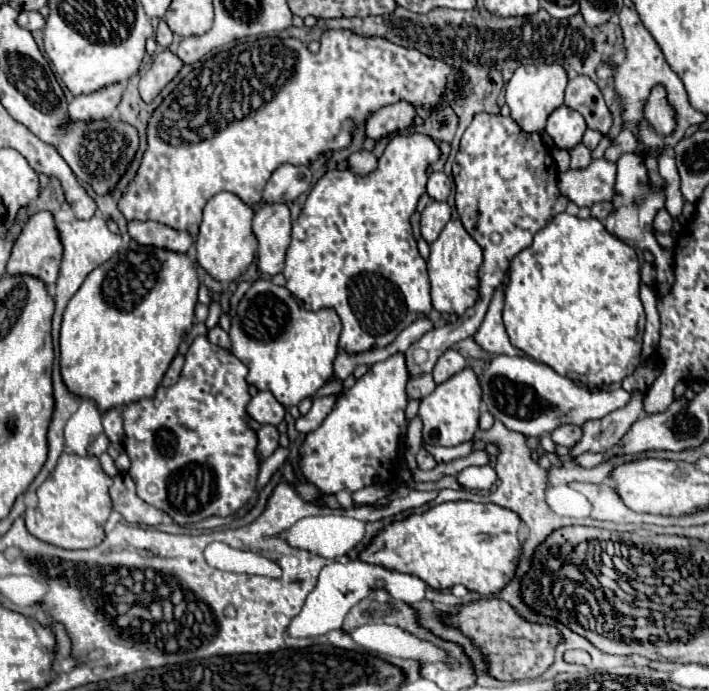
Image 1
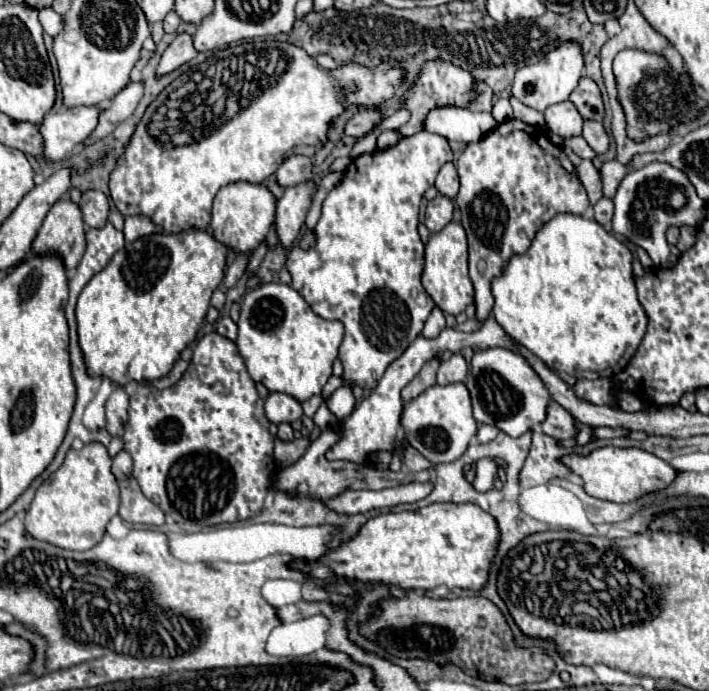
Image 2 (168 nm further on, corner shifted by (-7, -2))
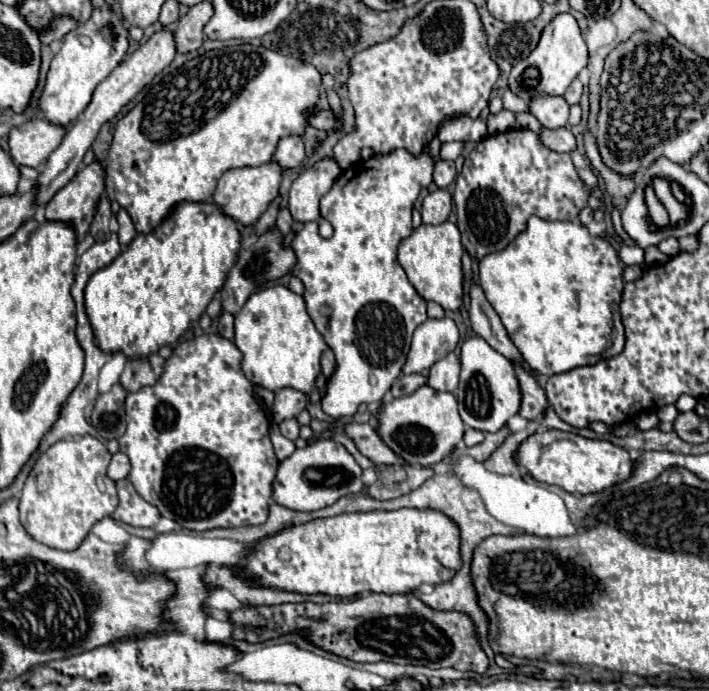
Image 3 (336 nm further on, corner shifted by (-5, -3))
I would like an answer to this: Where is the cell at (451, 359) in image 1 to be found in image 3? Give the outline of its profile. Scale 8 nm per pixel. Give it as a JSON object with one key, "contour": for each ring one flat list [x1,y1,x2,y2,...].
{"contour":[[449,352,443,360,439,360,431,366,427,384,435,390,453,392,457,388,457,382,459,382,459,372,461,372,459,358,453,352]]}

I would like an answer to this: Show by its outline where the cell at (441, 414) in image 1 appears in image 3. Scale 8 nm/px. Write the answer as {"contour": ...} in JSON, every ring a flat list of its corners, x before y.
{"contour":[[427,384,413,394,393,398,381,404,375,414,383,442,409,464,433,466,441,462,463,440,465,426,457,410,457,398,451,392,435,392]]}

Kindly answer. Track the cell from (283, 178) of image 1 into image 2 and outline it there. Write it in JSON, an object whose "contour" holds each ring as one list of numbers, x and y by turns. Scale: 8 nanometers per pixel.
{"contour":[[291,155,287,157,281,167,277,169,279,185,291,187,295,183,303,183,307,179,315,179,311,173,311,159,305,155]]}

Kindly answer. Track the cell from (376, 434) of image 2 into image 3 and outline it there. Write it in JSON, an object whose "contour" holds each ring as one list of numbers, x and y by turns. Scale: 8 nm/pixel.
{"contour":[[451,318,427,320,417,326,411,342,411,350,407,354,407,362,403,366,403,374,413,374,417,370,431,368,437,360,445,358,455,350,459,342,459,330]]}

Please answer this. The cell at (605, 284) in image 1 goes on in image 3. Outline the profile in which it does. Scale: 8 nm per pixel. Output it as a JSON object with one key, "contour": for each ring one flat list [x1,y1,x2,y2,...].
{"contour":[[531,216,527,230,505,250,489,254,479,262,479,284,507,328,509,338,523,354,525,364,543,376,555,376,587,364,595,365,598,358,622,352,625,331,618,308,625,282,619,262,617,250,605,238,589,234,581,222,547,222]]}

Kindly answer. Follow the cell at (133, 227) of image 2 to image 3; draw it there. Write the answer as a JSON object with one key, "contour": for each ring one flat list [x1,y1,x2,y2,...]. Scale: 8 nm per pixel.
{"contour":[[123,208,117,214,117,222,119,222,119,242,121,244,129,244,135,238,137,232,135,232,135,226,133,226,129,214]]}

